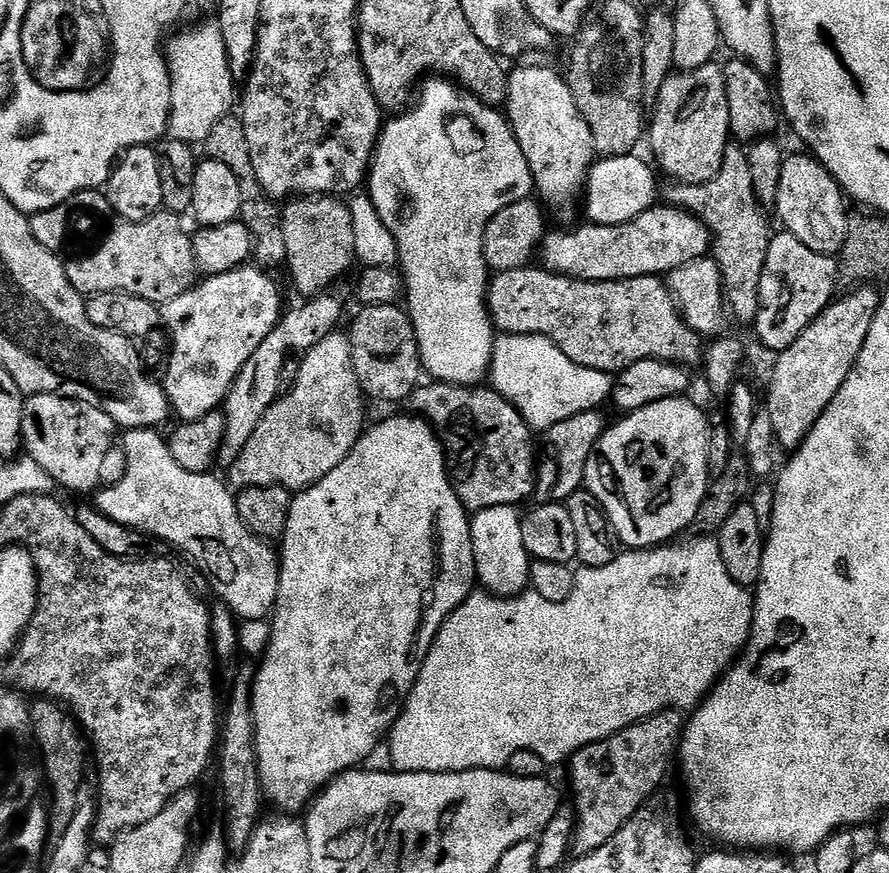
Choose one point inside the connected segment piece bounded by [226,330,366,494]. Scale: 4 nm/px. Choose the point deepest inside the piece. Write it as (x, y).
(311, 428)

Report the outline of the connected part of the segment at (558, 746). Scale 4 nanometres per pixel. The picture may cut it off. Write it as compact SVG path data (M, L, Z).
M697 535L694 539L681 539L647 550L624 550L618 559L610 562L610 566L581 567L576 572L574 590L566 602L546 602L542 594L531 590L525 590L519 596L493 596L487 590L473 591L438 630L412 693L386 737L393 755L393 769L398 772L465 772L471 768L500 770L508 765L514 754L518 754L518 750L534 750L534 754L542 754L548 765L563 765L571 761L578 750L610 738L631 724L665 712L667 708L695 709L748 645L756 605L753 593L730 578L719 539L711 535Z

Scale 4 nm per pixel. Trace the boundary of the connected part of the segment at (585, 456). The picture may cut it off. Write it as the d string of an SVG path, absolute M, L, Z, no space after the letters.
M603 411L582 412L558 422L542 436L542 447L538 452L536 477L536 504L566 502L574 493L585 487L584 475L588 472L588 459L597 451L600 438L604 434L606 421Z

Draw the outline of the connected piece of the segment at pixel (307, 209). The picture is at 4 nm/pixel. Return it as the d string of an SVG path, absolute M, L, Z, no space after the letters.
M339 195L298 196L289 199L283 205L280 214L282 232L286 238L287 270L292 271L292 284L301 292L301 297L322 296L329 291L331 284L336 284L357 263L354 242L354 218L348 204Z

